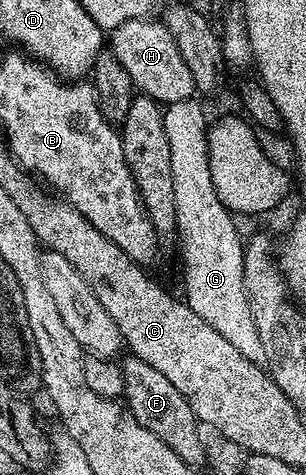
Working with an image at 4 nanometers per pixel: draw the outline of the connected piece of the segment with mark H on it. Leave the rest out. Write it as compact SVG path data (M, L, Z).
M152 17L122 21L122 25L110 33L110 50L122 63L122 69L130 73L133 88L139 89L157 103L167 105L186 101L197 94L194 77L186 61L182 61L182 53L178 53L178 45L163 22Z

